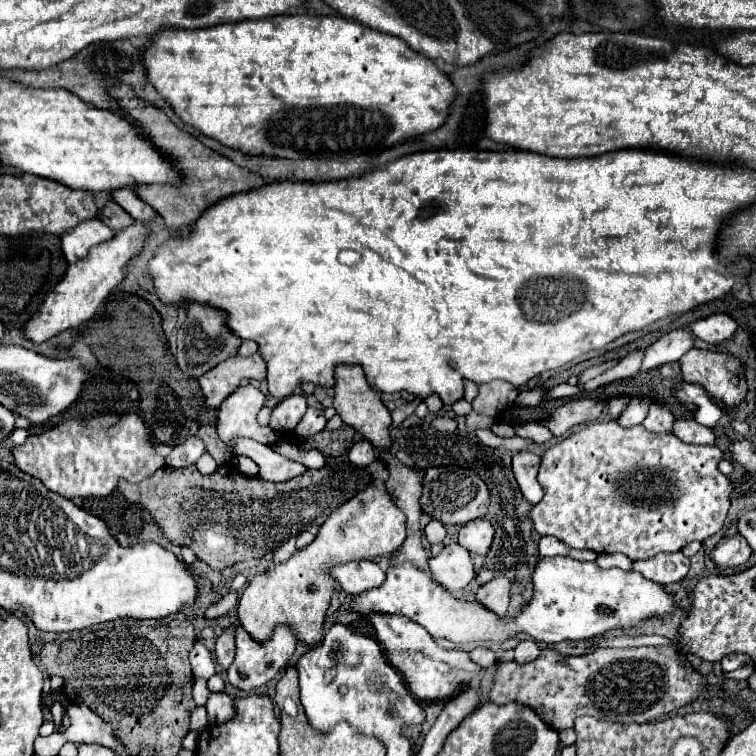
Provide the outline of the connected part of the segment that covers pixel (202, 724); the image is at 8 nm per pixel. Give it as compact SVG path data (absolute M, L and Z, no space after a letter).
M197 707L191 715L191 729L193 731L203 731L207 727L207 711L203 707Z

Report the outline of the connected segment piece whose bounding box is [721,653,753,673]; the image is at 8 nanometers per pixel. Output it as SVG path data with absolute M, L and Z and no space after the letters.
M727 655L723 661L721 661L721 667L723 667L723 671L727 673L727 671L735 671L735 669L739 669L739 667L745 667L745 665L751 665L753 661L747 657L747 655Z

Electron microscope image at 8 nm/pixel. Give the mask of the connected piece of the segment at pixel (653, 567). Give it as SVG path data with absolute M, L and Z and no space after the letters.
M681 551L661 553L645 561L635 561L633 571L641 573L645 579L655 581L659 585L669 585L685 579L689 571L689 559Z

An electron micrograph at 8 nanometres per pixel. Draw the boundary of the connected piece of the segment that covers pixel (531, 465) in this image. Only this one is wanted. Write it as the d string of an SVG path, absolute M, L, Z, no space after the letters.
M519 451L513 455L513 473L515 479L529 503L539 503L543 499L543 487L537 481L541 457L531 451Z

